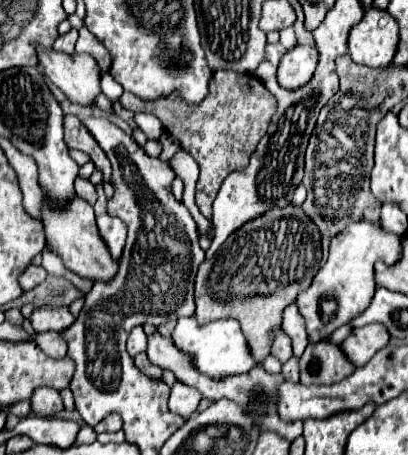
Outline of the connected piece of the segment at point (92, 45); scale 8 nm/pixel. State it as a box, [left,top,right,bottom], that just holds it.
[75,25,111,73]

